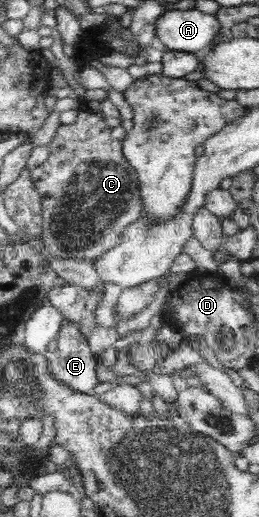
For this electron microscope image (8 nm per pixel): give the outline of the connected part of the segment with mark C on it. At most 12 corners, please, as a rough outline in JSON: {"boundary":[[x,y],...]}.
{"boundary":[[83,101],[30,173],[45,252],[92,262],[143,214],[137,173]]}

